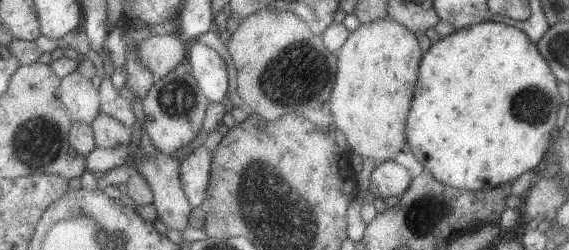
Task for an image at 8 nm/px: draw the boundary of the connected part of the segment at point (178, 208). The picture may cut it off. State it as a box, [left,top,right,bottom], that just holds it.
[136,153,193,231]

